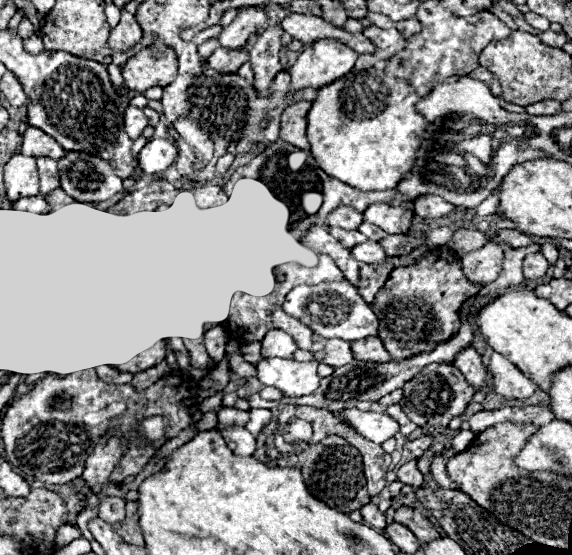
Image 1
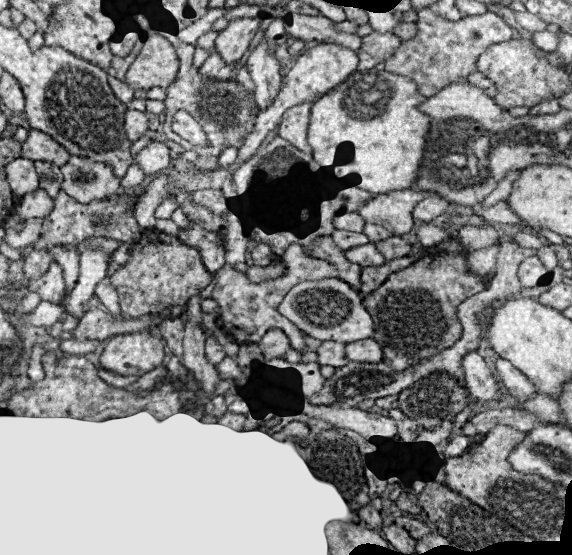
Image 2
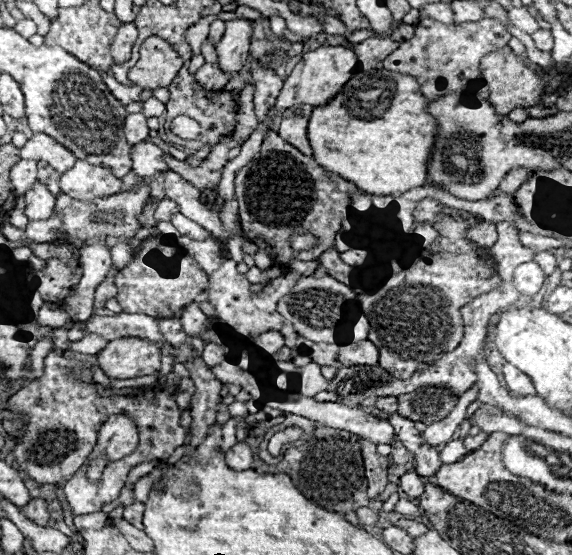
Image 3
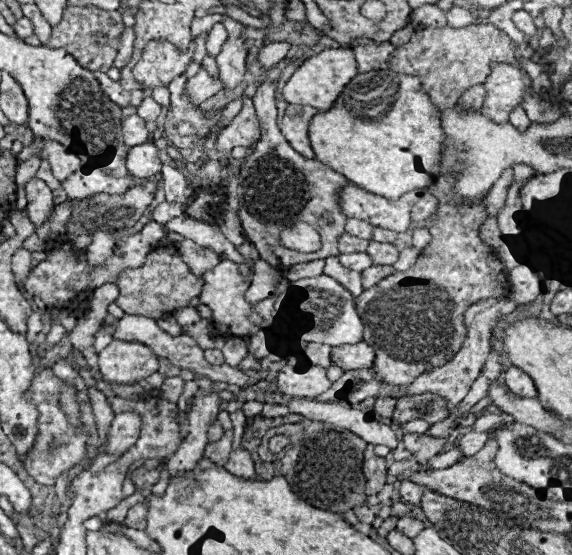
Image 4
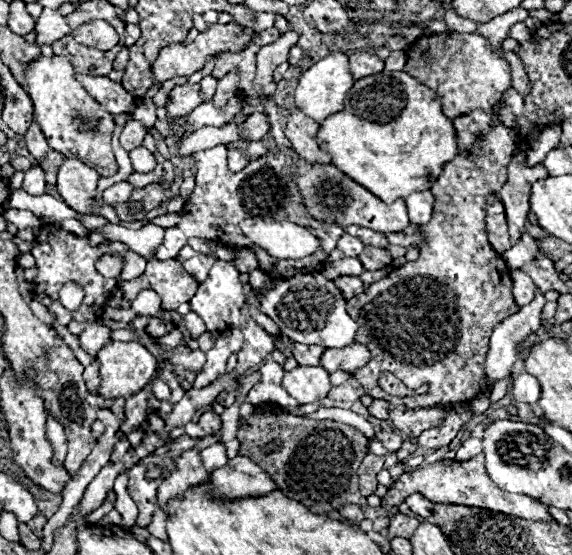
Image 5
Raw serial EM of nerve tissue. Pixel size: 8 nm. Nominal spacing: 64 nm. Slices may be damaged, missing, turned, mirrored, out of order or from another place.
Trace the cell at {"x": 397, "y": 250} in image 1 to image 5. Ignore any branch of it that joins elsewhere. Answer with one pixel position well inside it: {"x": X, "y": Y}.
{"x": 373, "y": 259}

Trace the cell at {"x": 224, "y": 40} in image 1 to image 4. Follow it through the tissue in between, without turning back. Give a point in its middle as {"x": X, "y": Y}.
{"x": 232, "y": 60}

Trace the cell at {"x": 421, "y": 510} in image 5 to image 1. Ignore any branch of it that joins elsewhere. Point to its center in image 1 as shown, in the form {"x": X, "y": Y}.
{"x": 409, "y": 476}

